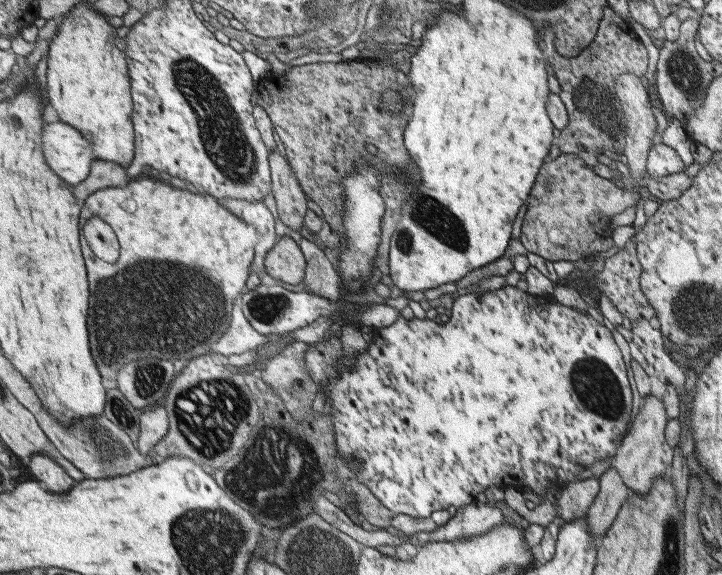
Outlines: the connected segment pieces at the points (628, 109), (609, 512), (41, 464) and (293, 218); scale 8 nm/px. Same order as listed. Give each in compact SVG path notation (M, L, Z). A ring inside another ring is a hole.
M625 72L624 75L620 75L616 79L616 93L617 99L621 102L623 113L627 118L627 135L625 136L625 149L623 154L628 159L628 167L630 168L630 175L634 180L641 180L647 174L646 164L649 150L653 145L652 140L654 134L656 134L656 120L654 120L654 114L652 114L652 104L650 104L650 98L648 98L648 92L646 88L642 86L640 77L636 74L630 74Z
M614 468L603 472L598 482L600 490L594 503L588 508L586 518L589 533L600 539L612 526L612 522L620 513L622 504L632 492L624 484L620 473Z
M34 455L27 464L32 474L48 490L66 492L78 484L78 480L66 470L64 465L52 458L52 455Z
M278 150L272 151L270 164L273 167L274 195L279 217L287 226L300 231L306 224L310 210L300 178L296 176L290 160Z

